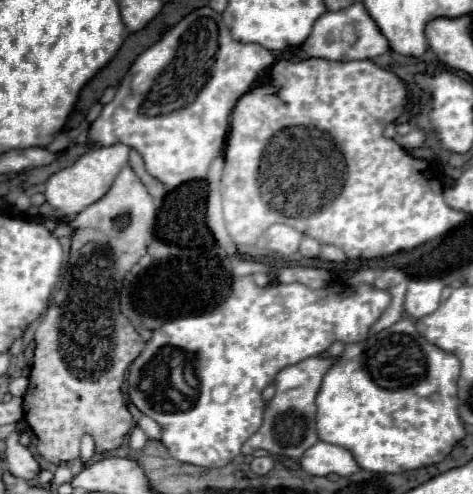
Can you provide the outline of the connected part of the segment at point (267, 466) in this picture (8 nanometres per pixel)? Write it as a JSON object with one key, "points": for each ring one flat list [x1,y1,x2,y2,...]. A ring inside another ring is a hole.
{"points":[[257,456,251,460,251,472,257,476,265,476,267,472,271,472,275,466,275,462,269,456]]}

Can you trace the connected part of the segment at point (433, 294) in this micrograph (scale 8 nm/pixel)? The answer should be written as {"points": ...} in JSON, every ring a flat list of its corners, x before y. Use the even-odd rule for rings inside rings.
{"points":[[441,278,411,280,407,288,407,298,405,298,407,316,411,316,413,320,419,320,421,316,433,314,441,300,441,290,443,290]]}

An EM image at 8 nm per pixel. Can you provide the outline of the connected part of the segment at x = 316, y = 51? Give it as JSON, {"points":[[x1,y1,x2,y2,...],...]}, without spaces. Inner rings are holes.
{"points":[[357,2,345,10,325,12,323,16,319,16,317,22,313,24,309,38,303,42,301,48,305,50,307,56,313,56,313,58,349,62,349,60,367,60,367,58,381,56,389,50,389,44,387,44,387,38,379,32,373,18,367,14,365,6]]}

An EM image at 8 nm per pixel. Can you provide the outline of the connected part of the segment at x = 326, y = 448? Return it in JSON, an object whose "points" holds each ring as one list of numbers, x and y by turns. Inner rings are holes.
{"points":[[317,442,315,446,311,446,303,454,299,464,311,476,339,474,347,478,359,470,359,464,357,460,353,460,351,452,345,452,345,448,337,448,335,444,325,444,325,442]]}

